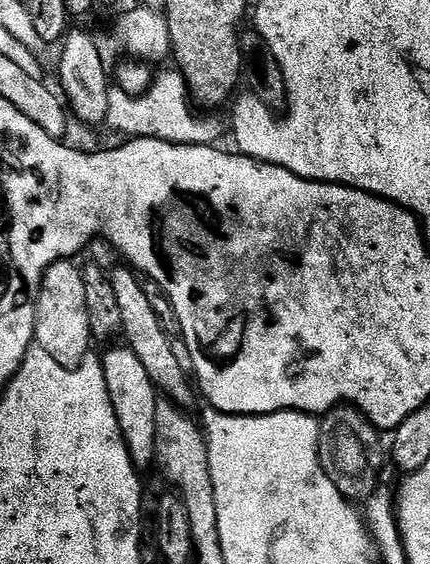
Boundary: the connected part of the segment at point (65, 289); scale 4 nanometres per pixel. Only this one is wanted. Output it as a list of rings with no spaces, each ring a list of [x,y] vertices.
[[[69,259],[56,261],[45,273],[41,290],[36,295],[37,318],[35,319],[36,348],[47,351],[59,367],[77,369],[90,356],[89,343],[94,340],[88,326],[86,288],[83,285],[82,266]]]

